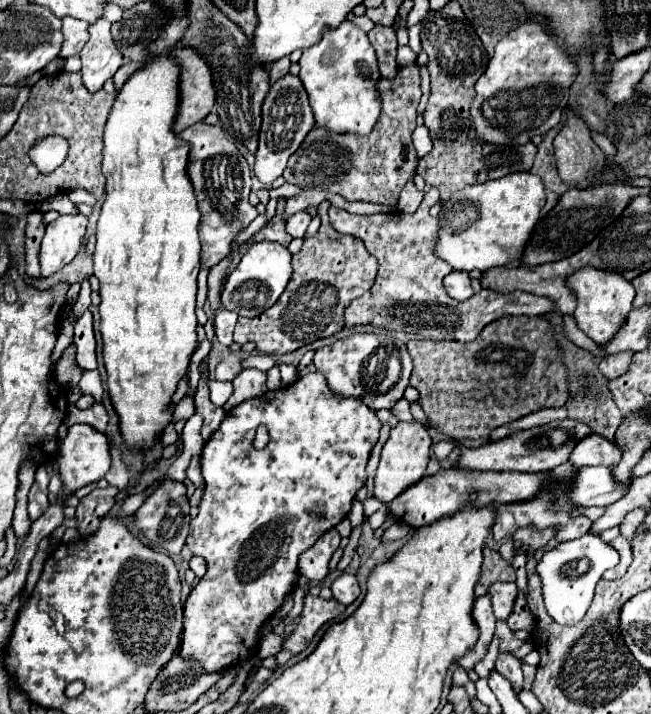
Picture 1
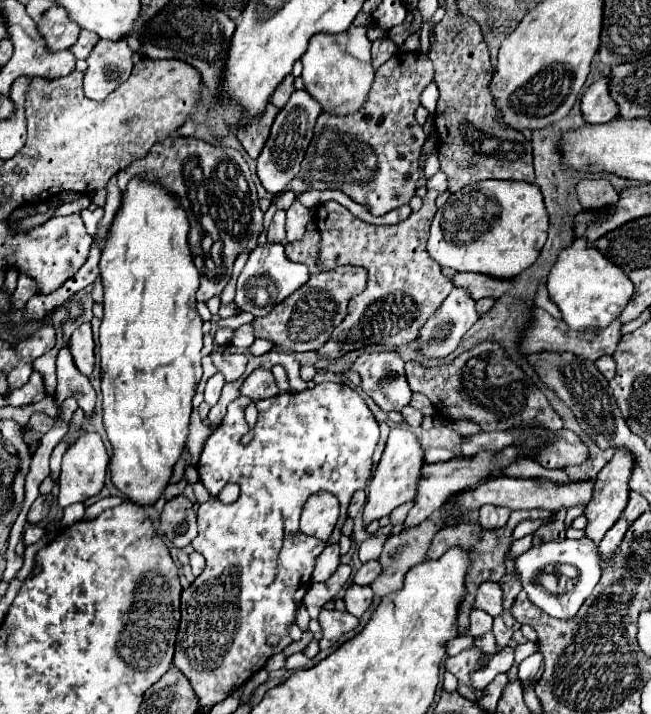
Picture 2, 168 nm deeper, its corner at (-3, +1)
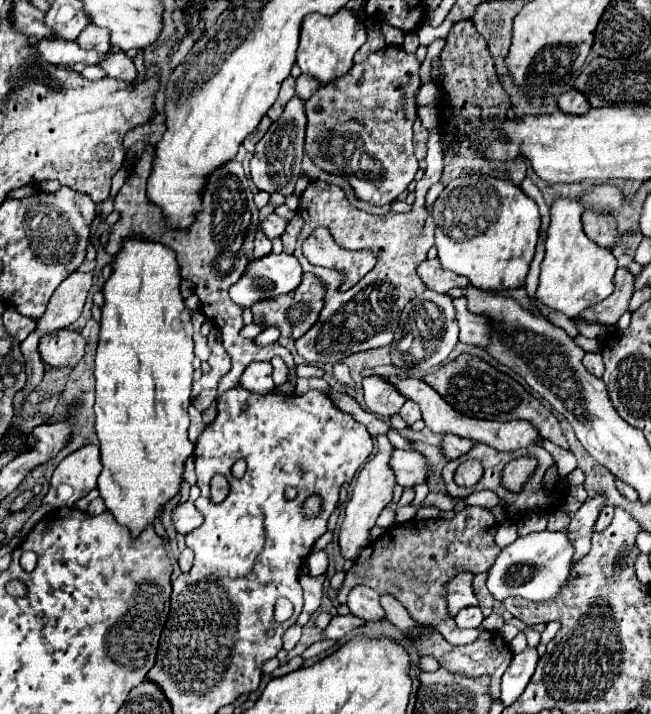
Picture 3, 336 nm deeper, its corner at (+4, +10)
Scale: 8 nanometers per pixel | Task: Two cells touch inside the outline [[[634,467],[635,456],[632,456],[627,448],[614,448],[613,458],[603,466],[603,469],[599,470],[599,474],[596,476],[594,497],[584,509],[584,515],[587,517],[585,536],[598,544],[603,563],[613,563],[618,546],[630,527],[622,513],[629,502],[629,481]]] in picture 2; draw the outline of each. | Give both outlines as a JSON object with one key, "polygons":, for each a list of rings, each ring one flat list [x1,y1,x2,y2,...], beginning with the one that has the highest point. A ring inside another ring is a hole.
{"polygons":[[[614,448,613,458,599,470,596,476,594,487,594,497,590,504,584,509,584,515,587,517,587,527,584,529,585,536,593,540,595,544,599,544,605,533,617,523,619,517,622,516,629,502,629,481,635,467,635,456,632,456,627,448]],[[621,516,617,520,617,523,601,538,598,548,602,554,603,563,613,563,618,546,623,541,623,537,625,537,625,533,627,533,629,527,627,520,624,520,624,516]]]}

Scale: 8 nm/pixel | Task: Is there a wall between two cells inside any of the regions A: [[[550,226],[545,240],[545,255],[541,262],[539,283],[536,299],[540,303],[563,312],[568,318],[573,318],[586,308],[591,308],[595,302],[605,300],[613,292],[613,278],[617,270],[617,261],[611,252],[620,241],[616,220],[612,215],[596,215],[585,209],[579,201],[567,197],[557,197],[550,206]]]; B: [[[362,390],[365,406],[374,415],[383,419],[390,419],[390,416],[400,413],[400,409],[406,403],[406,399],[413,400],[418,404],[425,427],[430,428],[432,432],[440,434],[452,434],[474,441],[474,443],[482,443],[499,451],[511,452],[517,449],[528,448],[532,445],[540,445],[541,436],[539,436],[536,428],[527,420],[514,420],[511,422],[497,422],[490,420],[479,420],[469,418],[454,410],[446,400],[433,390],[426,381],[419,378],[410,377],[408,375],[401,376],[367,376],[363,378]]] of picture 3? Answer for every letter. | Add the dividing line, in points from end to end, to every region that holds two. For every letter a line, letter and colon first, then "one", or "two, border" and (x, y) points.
A: two, border (585, 209), (581, 214), (583, 231), (593, 241), (610, 251)
B: two, border (380, 378), (388, 382), (405, 399)

